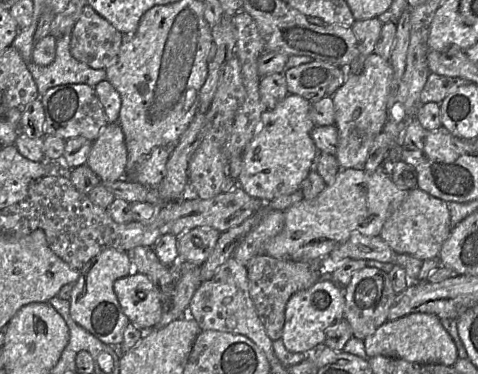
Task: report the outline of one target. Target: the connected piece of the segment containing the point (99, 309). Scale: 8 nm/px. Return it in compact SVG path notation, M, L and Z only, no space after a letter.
M106 248L91 258L81 269L69 299L72 319L102 342L117 348L130 322L122 312L113 290L114 281L134 271L128 251Z

